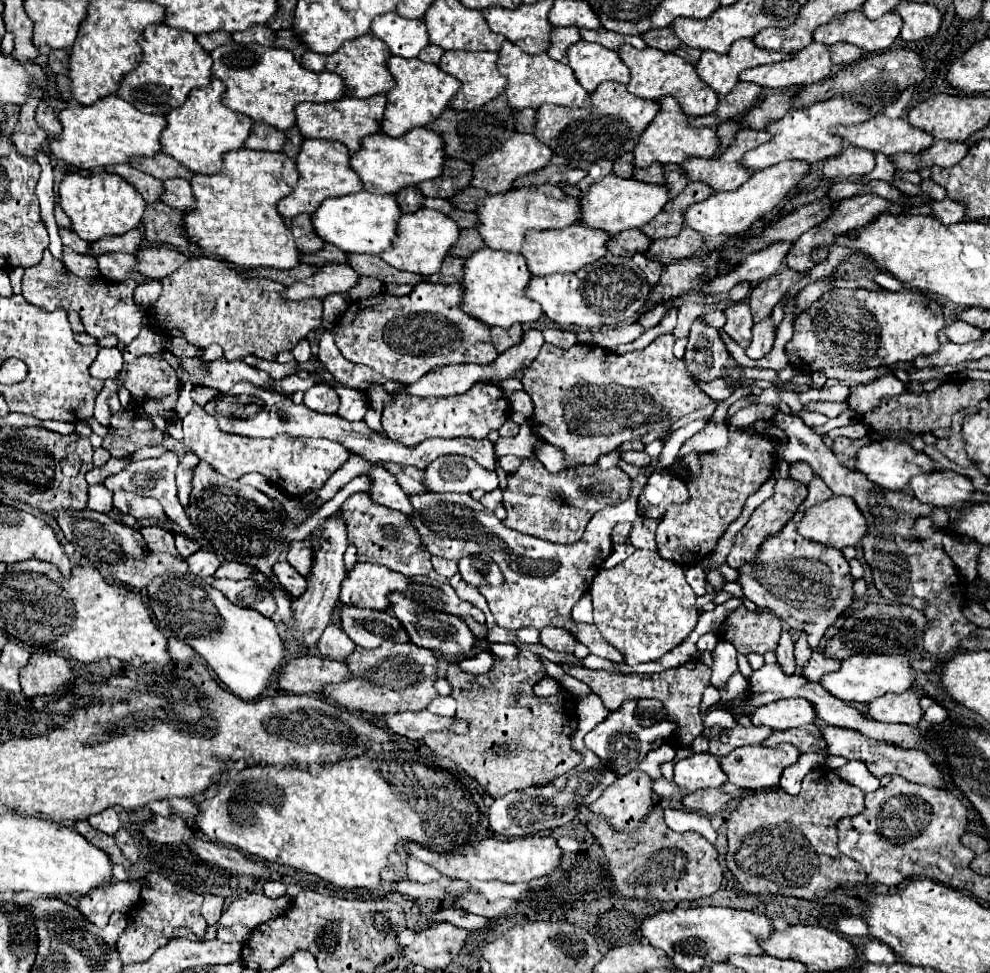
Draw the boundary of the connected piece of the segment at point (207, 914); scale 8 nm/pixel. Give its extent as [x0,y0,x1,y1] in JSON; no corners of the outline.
[201,896,225,926]

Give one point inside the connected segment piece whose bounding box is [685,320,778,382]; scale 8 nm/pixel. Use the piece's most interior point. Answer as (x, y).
(706, 357)

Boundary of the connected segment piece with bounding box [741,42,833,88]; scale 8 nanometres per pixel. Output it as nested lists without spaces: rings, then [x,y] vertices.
[[[811,42],[807,48],[797,52],[795,58],[779,64],[763,64],[741,72],[741,80],[755,82],[763,88],[787,88],[787,86],[809,86],[821,82],[831,74],[831,52],[829,46]]]

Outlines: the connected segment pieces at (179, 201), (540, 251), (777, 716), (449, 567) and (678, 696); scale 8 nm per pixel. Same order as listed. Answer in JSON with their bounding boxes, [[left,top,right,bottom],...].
[[163,178,195,212],[521,222,609,276],[751,698,815,730],[431,556,457,578],[563,658,711,746]]

